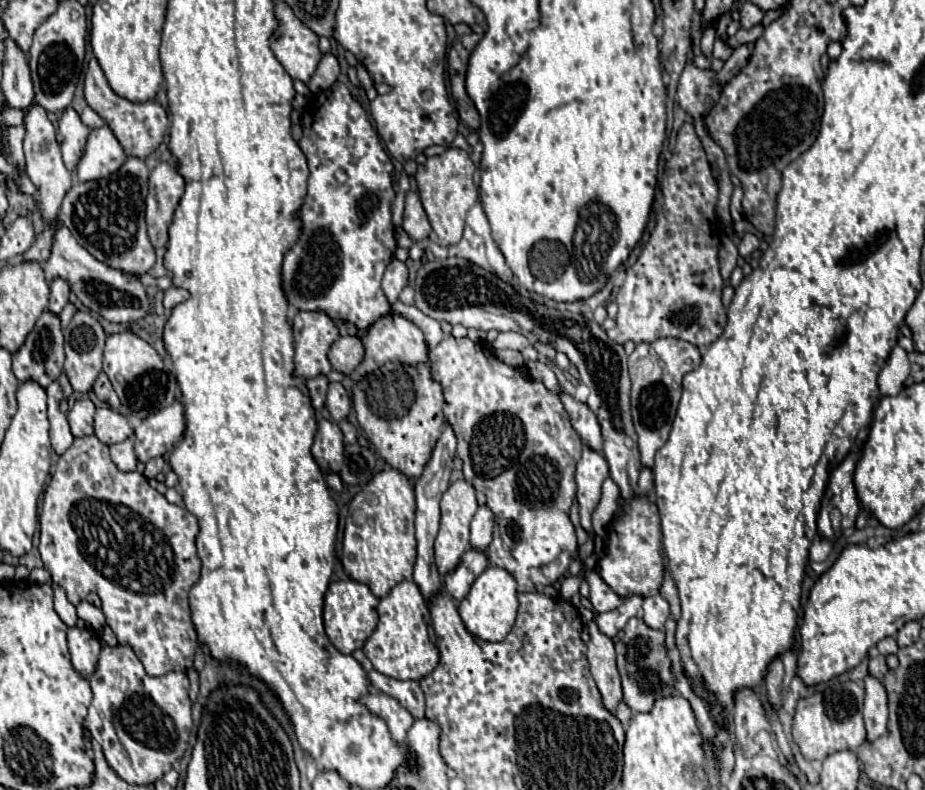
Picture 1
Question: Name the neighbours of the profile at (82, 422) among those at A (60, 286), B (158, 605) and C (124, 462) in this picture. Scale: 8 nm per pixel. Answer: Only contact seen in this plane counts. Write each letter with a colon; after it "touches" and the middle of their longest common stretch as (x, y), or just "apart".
A: apart
B: touches (84, 435)
C: apart

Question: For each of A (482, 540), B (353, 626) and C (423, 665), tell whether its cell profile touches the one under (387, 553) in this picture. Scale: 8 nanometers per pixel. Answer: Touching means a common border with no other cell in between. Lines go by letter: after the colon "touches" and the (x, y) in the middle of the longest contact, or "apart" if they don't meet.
A: apart
B: touches (365, 585)
C: touches (395, 585)

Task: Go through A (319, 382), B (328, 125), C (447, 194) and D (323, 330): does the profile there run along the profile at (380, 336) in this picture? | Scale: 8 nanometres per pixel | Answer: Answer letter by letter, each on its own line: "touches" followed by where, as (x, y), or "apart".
A: apart
B: touches (377, 319)
C: apart
D: apart

